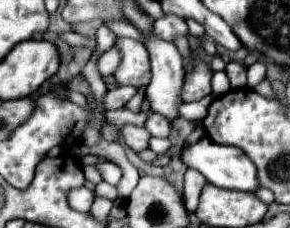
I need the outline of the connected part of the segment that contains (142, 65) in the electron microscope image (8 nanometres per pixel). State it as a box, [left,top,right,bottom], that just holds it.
[114,38,151,87]

